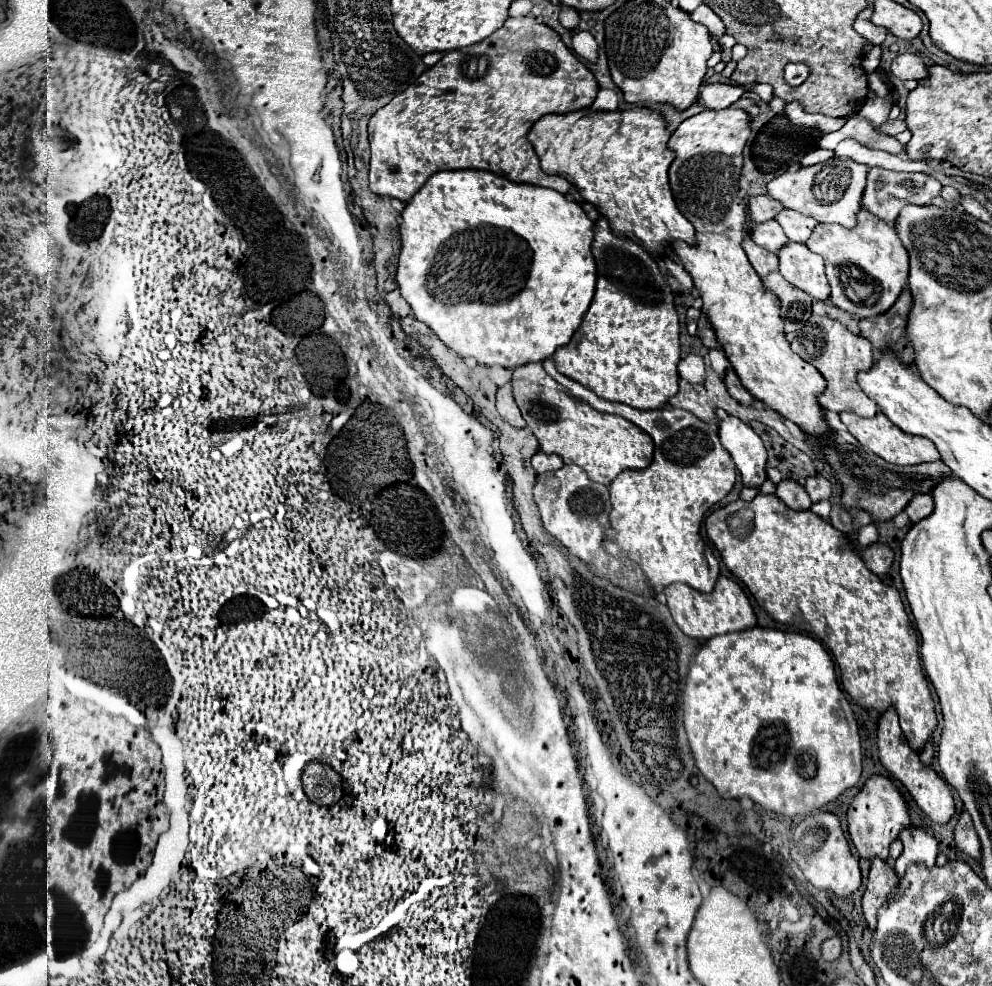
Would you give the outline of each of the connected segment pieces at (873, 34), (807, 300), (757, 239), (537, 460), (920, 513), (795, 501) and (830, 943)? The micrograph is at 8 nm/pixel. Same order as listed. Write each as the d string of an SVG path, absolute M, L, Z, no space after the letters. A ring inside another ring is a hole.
M868 5L864 11L858 13L856 21L854 21L854 29L864 37L868 39L872 45L882 45L884 37L886 37L886 29L884 27L878 27L870 21L870 15L872 15L872 5Z
M768 273L768 277L762 279L764 287L774 291L780 299L780 317L792 319L792 321L806 321L810 315L812 297L808 297L804 291L790 285L780 273Z
M774 219L754 225L750 237L754 239L754 243L758 243L760 247L764 247L770 253L776 253L778 249L782 249L788 243L788 237L784 235L782 227Z
M538 451L534 457L532 457L532 467L538 475L542 473L548 473L548 471L556 471L560 469L564 463L562 463L562 457L558 455L546 455L542 451Z
M916 495L908 505L906 505L906 513L910 517L912 523L916 521L922 521L924 517L928 517L934 509L934 501L932 501L932 495Z
M784 479L784 481L776 487L776 495L778 495L790 509L794 509L794 511L806 511L806 509L810 509L810 505L812 505L806 489L804 489L800 483L796 483L796 481Z
M830 937L830 939L826 939L822 943L822 957L826 961L836 961L840 957L840 953L842 953L842 941L840 941L840 937Z

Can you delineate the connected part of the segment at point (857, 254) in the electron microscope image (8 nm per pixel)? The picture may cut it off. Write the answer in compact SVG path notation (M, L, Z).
M866 209L858 213L858 225L854 229L824 223L816 225L806 247L824 257L832 305L850 313L854 319L876 317L888 311L906 287L908 251L900 243L894 227Z

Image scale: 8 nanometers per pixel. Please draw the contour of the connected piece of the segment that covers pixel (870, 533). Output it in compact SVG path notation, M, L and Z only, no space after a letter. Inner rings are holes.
M872 523L858 529L858 543L860 543L862 547L872 545L874 541L878 541L878 531L876 531L876 527L874 527Z

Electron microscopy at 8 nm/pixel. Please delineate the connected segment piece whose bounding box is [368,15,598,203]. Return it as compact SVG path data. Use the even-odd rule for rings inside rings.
M510 17L506 19L506 23L496 31L492 33L490 37L486 37L484 41L476 43L476 45L470 45L466 51L448 51L442 55L442 59L430 67L426 73L422 73L404 93L402 93L402 99L404 99L404 105L386 105L382 107L380 111L376 111L368 123L368 139L370 139L370 171L368 171L368 187L372 193L376 195L388 195L388 197L396 197L400 201L408 201L424 183L430 175L434 175L436 171L444 171L444 169L484 169L484 171L492 171L492 173L498 173L502 177L508 177L516 183L532 183L532 185L540 185L540 187L550 187L558 193L568 193L570 191L570 183L558 175L546 175L542 169L540 169L540 161L532 149L532 145L528 143L526 135L528 131L532 129L532 125L544 117L544 115L550 115L550 113L558 113L558 115L564 115L568 111L580 111L580 109L586 109L592 105L592 101L596 99L596 93L598 93L598 83L594 79L594 75L586 69L584 63L580 63L580 59L562 43L560 35L550 29L548 25L542 25L542 23L536 23L534 17Z

